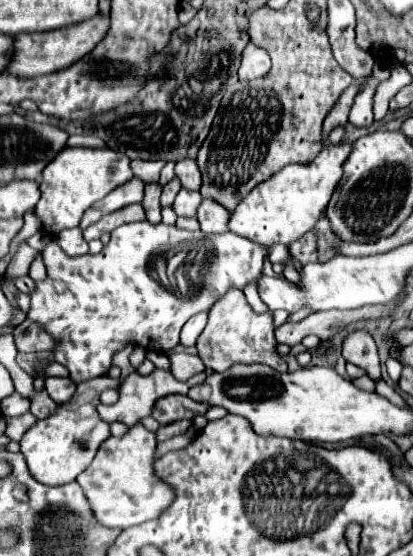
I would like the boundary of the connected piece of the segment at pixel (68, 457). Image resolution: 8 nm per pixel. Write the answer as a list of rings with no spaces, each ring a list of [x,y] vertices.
[[[107,375],[77,385],[75,395],[67,403],[59,403],[57,411],[37,421],[21,439],[21,453],[27,459],[31,475],[43,485],[65,485],[89,467],[99,445],[111,435],[109,425],[99,417],[97,403],[105,389],[119,389],[121,381]]]

